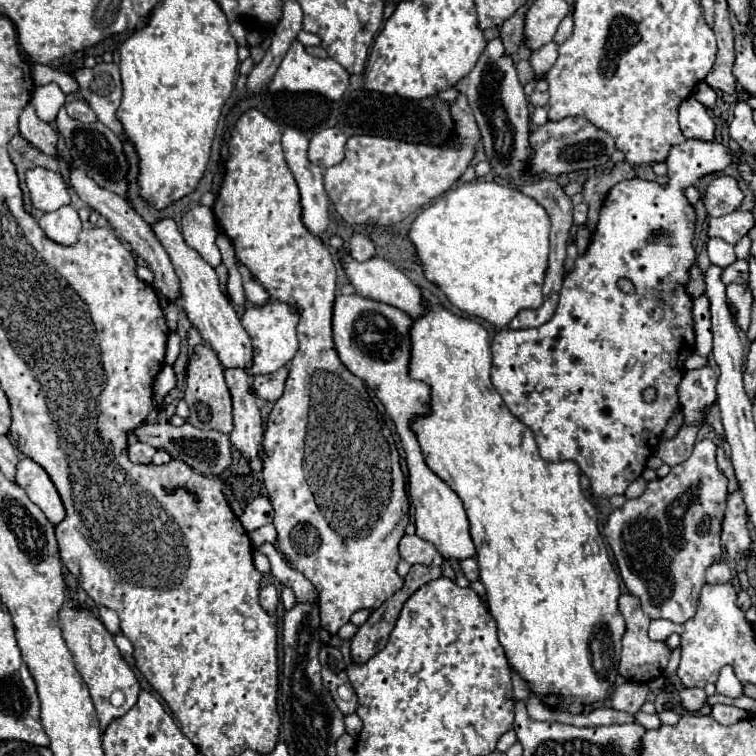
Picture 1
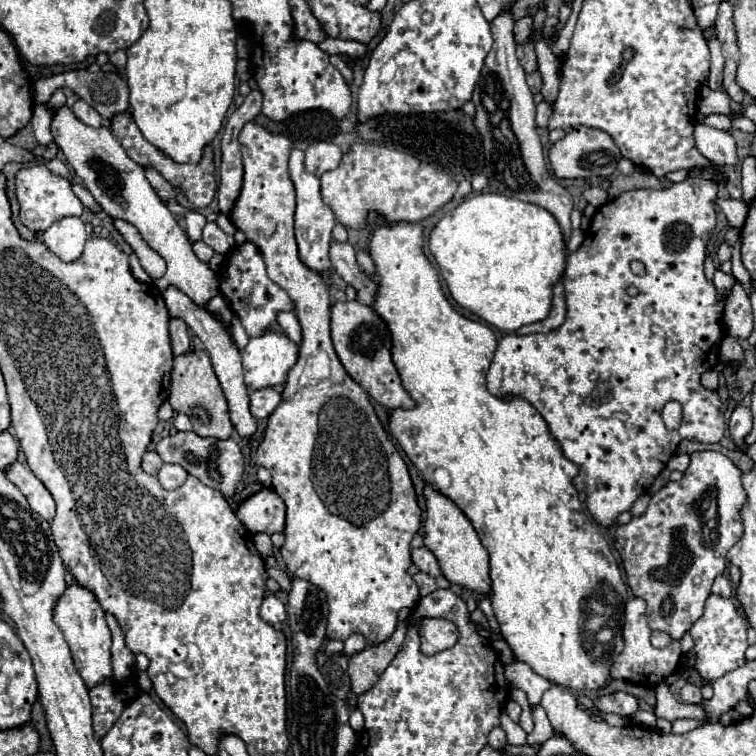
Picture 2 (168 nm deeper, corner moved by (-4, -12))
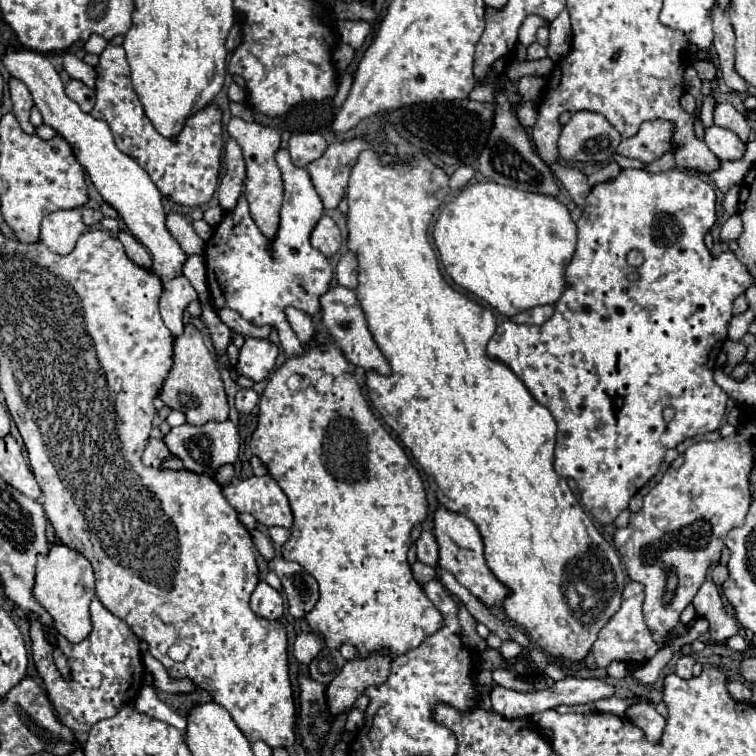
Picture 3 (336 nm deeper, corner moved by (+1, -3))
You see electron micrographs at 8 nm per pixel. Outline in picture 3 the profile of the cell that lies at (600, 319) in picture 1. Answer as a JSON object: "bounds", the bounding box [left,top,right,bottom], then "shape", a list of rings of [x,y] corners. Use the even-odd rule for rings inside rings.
{"bounds":[486,169,754,525],"shape":[[[644,169],[620,171],[620,175],[614,181],[596,185],[590,191],[590,195],[586,197],[584,217],[580,217],[580,221],[576,223],[578,225],[576,251],[574,251],[572,261],[566,265],[566,289],[562,293],[562,297],[558,299],[558,303],[554,305],[556,307],[554,315],[540,327],[538,325],[516,325],[512,321],[504,321],[498,325],[494,337],[488,343],[488,349],[486,349],[488,357],[498,359],[508,369],[512,369],[514,375],[532,393],[532,397],[538,403],[542,403],[552,413],[552,417],[556,419],[558,441],[556,441],[556,453],[554,453],[554,471],[560,477],[574,479],[578,483],[582,505],[602,525],[612,523],[616,519],[616,515],[628,507],[628,501],[632,499],[632,495],[638,489],[642,489],[658,473],[658,467],[660,467],[664,453],[668,449],[676,447],[680,441],[690,439],[694,435],[702,435],[702,433],[710,433],[710,431],[720,429],[720,423],[722,423],[722,417],[726,411],[728,395],[714,383],[712,373],[716,367],[718,353],[722,351],[722,345],[728,339],[726,327],[728,327],[728,321],[732,319],[732,303],[738,295],[742,295],[754,283],[754,279],[746,271],[746,267],[742,267],[742,263],[736,259],[734,253],[726,251],[720,257],[710,255],[710,251],[704,245],[704,235],[710,231],[714,221],[716,221],[714,189],[702,177],[688,175],[688,173],[678,171],[678,169],[670,169],[664,173],[648,173]],[[632,249],[642,251],[642,255],[646,259],[644,265],[640,265],[638,269],[634,269],[626,263],[626,255]],[[668,405],[674,407],[674,411],[676,411],[676,415],[670,423],[666,423],[662,419],[662,409]]]}

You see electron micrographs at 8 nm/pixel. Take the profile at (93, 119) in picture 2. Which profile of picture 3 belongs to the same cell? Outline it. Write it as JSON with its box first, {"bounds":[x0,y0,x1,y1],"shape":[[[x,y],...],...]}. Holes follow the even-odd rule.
{"bounds":[66,79,96,113],"shape":[[[70,79],[70,83],[66,85],[66,95],[78,103],[78,107],[84,111],[84,113],[90,113],[94,103],[96,103],[96,93],[94,89],[86,87],[82,81],[76,81],[76,79]]]}

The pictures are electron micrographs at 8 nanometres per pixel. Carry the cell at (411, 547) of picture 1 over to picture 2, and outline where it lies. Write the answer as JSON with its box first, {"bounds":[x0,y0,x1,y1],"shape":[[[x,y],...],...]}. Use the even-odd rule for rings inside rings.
{"bounds":[411,546,441,576],"shape":[[[421,546],[421,548],[413,550],[411,556],[413,556],[413,564],[417,564],[421,572],[425,572],[429,576],[439,576],[441,574],[437,558],[435,558],[435,554],[427,546]]]}

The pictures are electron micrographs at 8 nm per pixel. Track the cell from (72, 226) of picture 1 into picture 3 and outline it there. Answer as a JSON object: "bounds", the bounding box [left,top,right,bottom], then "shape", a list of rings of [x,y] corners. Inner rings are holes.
{"bounds":[40,209,86,255],"shape":[[[60,209],[42,219],[40,241],[58,255],[68,255],[86,231],[80,209]]]}

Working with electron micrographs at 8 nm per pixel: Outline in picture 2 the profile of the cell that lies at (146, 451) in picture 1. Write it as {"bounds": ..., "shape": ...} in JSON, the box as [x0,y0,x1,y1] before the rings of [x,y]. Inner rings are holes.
{"bounds":[143,450,163,476],"shape":[[[149,450],[149,452],[143,456],[143,470],[145,470],[147,474],[153,474],[153,476],[155,476],[161,466],[163,466],[163,460],[159,458],[159,454],[157,454],[155,450]]]}

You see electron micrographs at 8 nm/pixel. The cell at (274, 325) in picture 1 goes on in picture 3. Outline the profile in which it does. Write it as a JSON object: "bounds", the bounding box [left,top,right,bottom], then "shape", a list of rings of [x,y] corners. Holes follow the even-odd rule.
{"bounds":[238,337,280,381],"shape":[[[244,337],[244,345],[240,347],[238,369],[244,377],[252,381],[264,381],[276,367],[276,357],[280,349],[270,339]]]}

